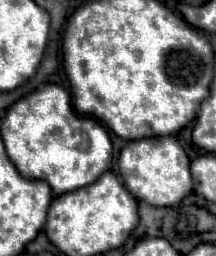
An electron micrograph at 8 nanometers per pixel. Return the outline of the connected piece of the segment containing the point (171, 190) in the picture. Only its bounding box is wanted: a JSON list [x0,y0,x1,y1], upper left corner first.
[118,135,192,207]

